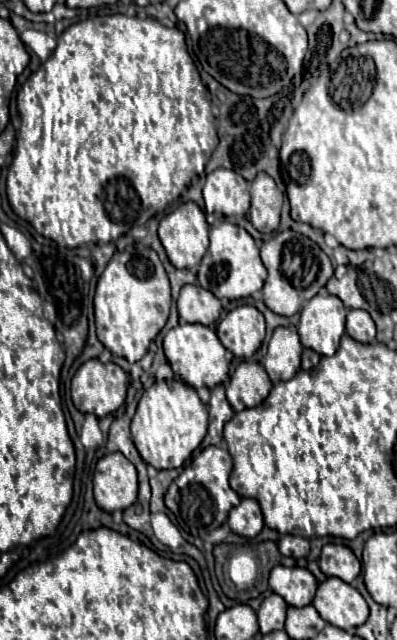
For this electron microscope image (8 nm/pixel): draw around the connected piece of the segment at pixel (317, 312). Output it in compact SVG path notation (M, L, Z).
M312 297L300 313L298 335L302 345L318 355L332 355L340 343L344 321L346 309L338 297Z

